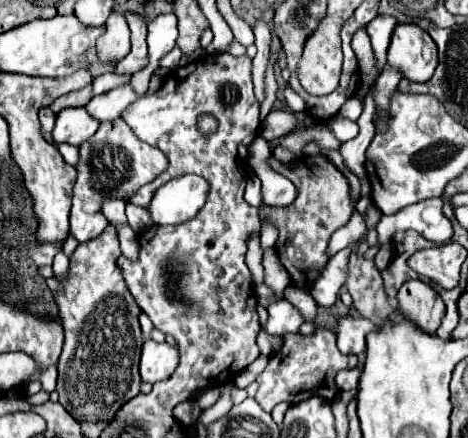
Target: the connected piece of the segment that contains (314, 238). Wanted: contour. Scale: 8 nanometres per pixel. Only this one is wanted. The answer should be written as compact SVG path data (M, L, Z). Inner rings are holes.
M304 156L296 162L294 168L284 168L278 162L274 162L274 158L270 158L270 164L274 170L278 170L296 184L298 198L286 208L262 206L260 218L268 216L280 230L276 250L284 268L292 276L292 284L298 288L308 288L314 284L314 280L320 276L328 262L326 248L330 236L350 220L356 200L352 200L346 176L332 162L328 162L328 158Z

